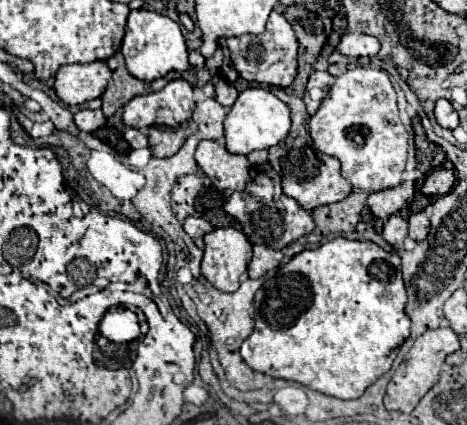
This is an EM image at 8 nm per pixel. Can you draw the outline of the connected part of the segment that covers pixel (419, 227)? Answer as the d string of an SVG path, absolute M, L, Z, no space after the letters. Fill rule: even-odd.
M423 212L411 214L409 218L409 238L413 240L425 240L429 234L429 218Z

